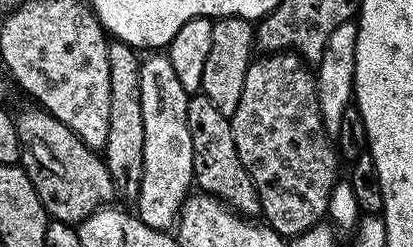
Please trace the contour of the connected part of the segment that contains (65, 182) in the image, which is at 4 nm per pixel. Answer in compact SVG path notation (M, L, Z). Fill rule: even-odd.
M37 106L29 107L16 116L22 151L20 167L32 178L32 186L36 186L47 216L77 226L105 201L102 199L106 196L106 187L109 189L112 184L106 162L75 132L68 130L64 122Z

